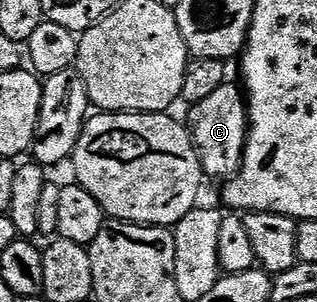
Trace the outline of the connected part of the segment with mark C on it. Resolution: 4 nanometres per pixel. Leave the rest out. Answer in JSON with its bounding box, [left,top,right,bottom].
[187,83,249,178]

